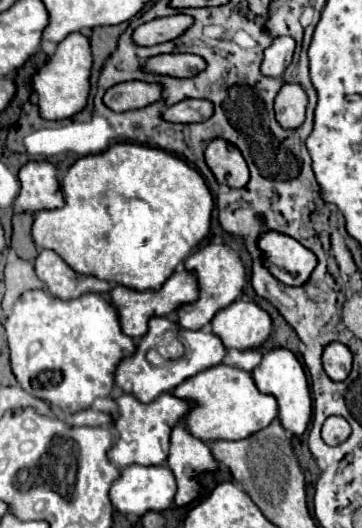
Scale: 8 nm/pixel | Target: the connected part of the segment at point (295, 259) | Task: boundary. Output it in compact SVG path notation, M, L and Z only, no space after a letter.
M266 231L258 239L258 247L268 271L284 285L304 285L316 267L316 255L290 235Z

